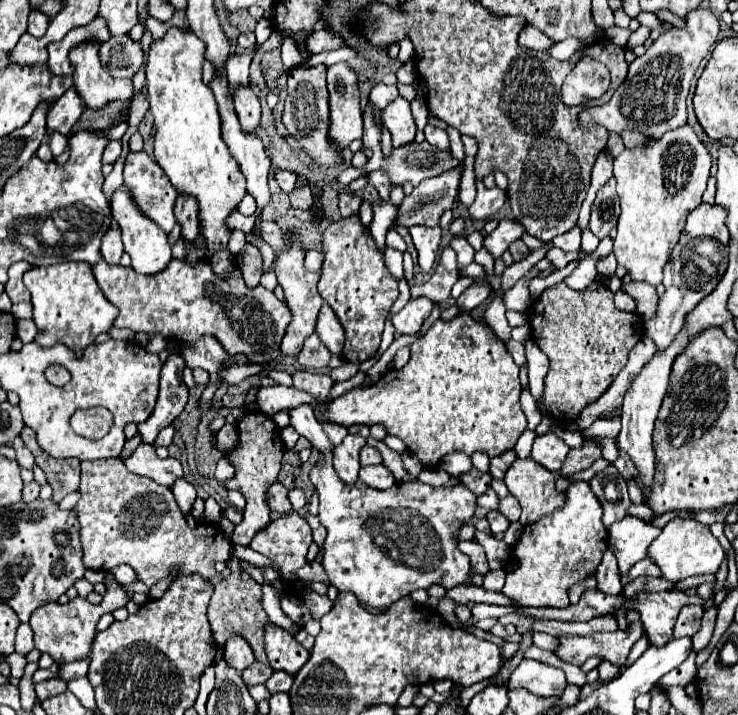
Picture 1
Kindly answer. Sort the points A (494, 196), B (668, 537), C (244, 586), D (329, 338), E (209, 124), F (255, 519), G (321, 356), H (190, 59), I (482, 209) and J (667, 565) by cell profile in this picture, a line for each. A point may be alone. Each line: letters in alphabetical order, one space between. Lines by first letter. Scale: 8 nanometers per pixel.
A I
B J
C
D
E H
F
G

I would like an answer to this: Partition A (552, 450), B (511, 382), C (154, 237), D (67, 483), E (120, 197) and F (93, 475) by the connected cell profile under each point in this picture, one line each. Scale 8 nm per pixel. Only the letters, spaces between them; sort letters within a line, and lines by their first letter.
A
B
C E
D
F

